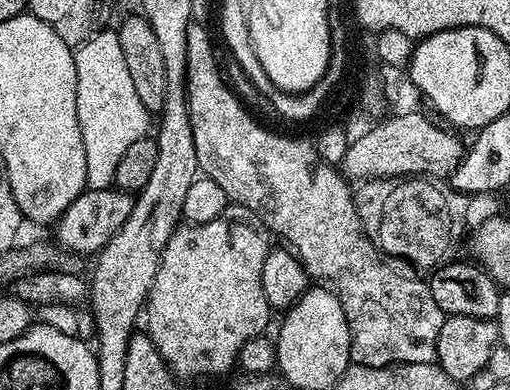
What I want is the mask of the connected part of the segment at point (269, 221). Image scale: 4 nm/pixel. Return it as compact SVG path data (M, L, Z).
M192 23L187 28L187 109L189 110L189 122L193 132L193 146L197 148L197 162L199 163L199 171L202 175L207 176L213 182L217 182L217 186L221 186L221 190L225 190L228 201L232 204L240 204L249 210L253 210L253 214L257 214L257 218L266 226L268 233L280 236L280 241L285 242L286 247L290 248L299 261L303 264L303 269L307 271L308 277L312 281L319 282L324 276L336 296L339 297L341 306L345 310L345 318L347 325L351 331L351 358L356 364L364 364L365 366L373 366L380 368L386 364L412 364L413 362L421 362L422 364L430 364L435 360L435 343L437 342L437 334L441 330L445 313L433 302L433 294L429 287L428 281L414 280L411 276L402 276L399 272L394 272L388 261L384 259L378 248L375 248L373 242L366 234L366 230L362 228L359 221L357 210L354 208L354 198L352 196L353 188L350 183L341 175L338 167L330 164L324 164L318 156L315 155L315 146L310 139L298 140L295 136L278 136L275 132L270 132L267 128L262 128L249 113L246 112L245 104L230 89L226 83L221 80L218 73L216 62L213 60L213 40L206 32L207 29L202 23Z

